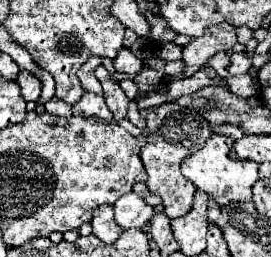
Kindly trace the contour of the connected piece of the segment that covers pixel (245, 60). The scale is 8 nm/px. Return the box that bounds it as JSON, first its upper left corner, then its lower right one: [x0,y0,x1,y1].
[229,53,251,75]

